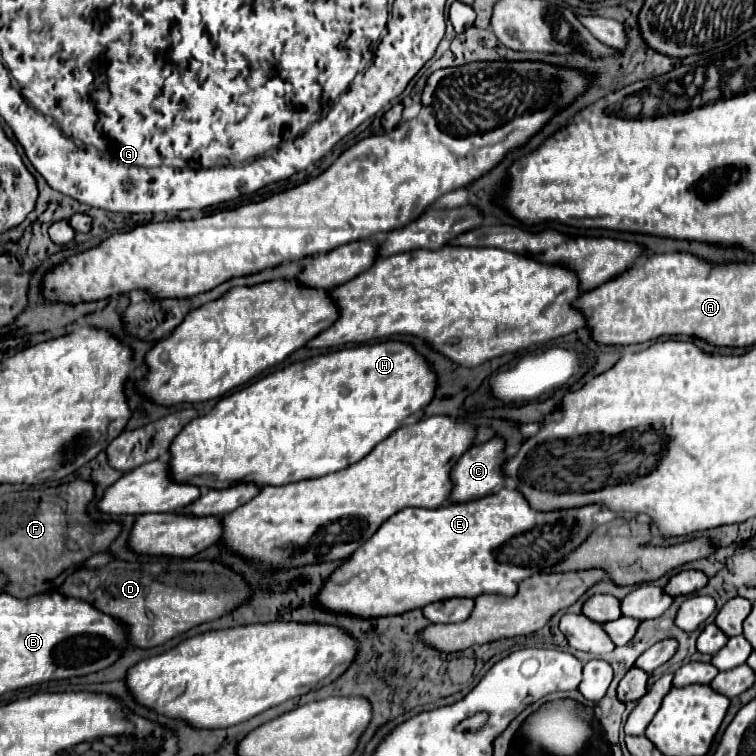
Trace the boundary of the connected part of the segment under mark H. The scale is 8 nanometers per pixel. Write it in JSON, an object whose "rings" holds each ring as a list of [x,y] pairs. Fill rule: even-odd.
{"rings":[[[382,342],[382,344],[362,344],[362,346],[354,346],[354,348],[344,348],[344,350],[336,350],[336,352],[328,352],[328,354],[318,354],[314,358],[308,358],[304,362],[296,362],[286,366],[284,370],[276,370],[270,372],[268,376],[252,382],[250,386],[224,396],[208,414],[194,418],[190,424],[186,424],[180,432],[180,436],[176,436],[176,440],[172,440],[172,448],[170,448],[170,462],[168,462],[168,472],[172,476],[172,480],[176,480],[178,484],[192,484],[192,486],[206,486],[206,488],[228,488],[232,484],[260,484],[262,486],[282,486],[288,482],[300,482],[300,480],[308,480],[308,478],[320,478],[326,474],[332,474],[336,470],[344,470],[352,464],[356,464],[358,460],[362,460],[378,442],[382,442],[388,434],[392,434],[400,422],[404,418],[408,418],[410,414],[426,408],[434,396],[436,390],[436,378],[430,372],[428,364],[424,362],[422,356],[418,356],[414,352],[414,348],[406,342]]]}

